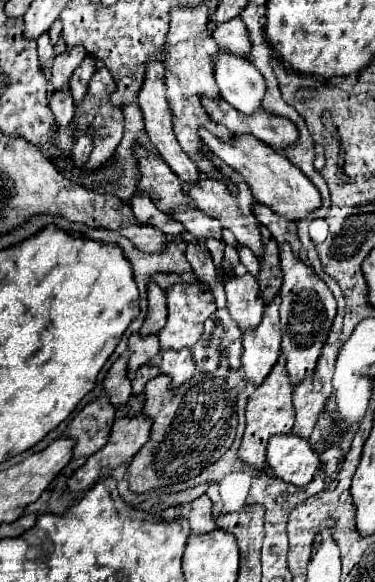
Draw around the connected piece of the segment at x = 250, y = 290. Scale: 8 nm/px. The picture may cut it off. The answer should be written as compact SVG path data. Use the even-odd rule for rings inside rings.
M230 275L226 279L226 297L228 297L228 311L238 321L242 331L254 329L258 321L262 321L264 313L264 299L258 287L258 279L252 275Z

